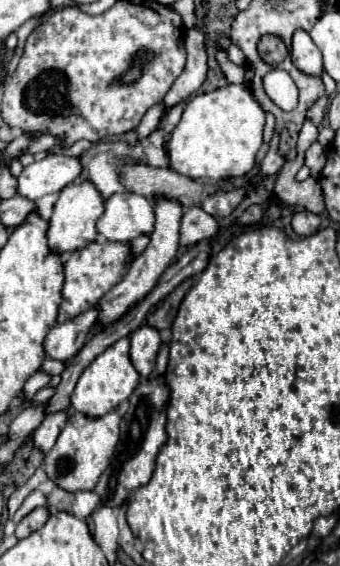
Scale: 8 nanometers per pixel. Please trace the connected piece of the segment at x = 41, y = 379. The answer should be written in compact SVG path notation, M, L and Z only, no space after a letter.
M37 371L37 373L25 383L25 399L29 401L41 387L49 385L49 381L51 381L51 375L49 375L49 373L45 373L45 371Z

